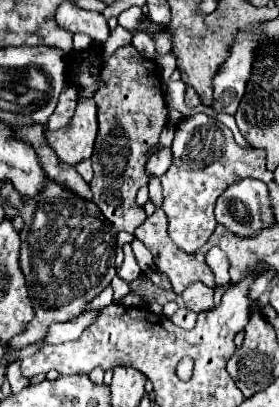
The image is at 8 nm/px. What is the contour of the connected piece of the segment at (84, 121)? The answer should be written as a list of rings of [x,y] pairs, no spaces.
[[[92,97],[80,99],[70,125],[64,129],[48,133],[45,130],[48,145],[56,151],[58,159],[76,165],[82,159],[88,159],[94,149],[94,139],[98,135],[98,107]]]

